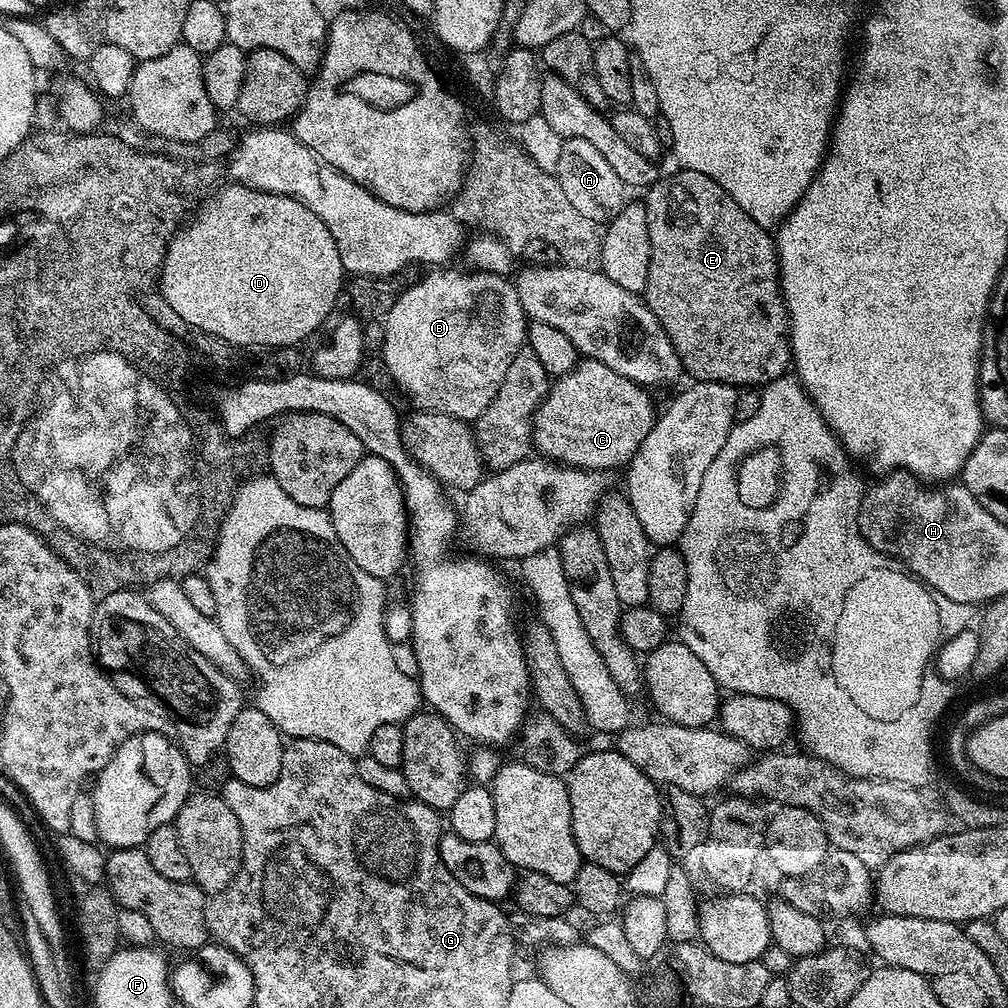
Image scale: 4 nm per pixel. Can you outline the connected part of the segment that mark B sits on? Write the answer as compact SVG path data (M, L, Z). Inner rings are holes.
M440 266L429 274L425 280L420 280L417 284L412 284L404 293L397 295L392 301L391 308L386 313L388 321L384 324L384 364L388 367L388 372L392 375L392 380L412 399L412 408L423 410L425 412L441 412L450 414L454 418L465 422L475 422L490 406L494 394L498 394L498 386L502 386L502 378L506 378L506 370L510 370L510 362L526 344L526 309L521 293L516 293L516 288L511 284L507 275L500 275L494 272L483 272L477 270L467 270L468 272L459 272L451 266Z

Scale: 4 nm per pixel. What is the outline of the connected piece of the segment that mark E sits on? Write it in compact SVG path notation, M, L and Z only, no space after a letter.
M689 168L679 171L665 180L657 179L642 200L650 230L650 270L643 301L670 338L681 369L689 372L693 381L768 384L789 371L792 359L788 308L780 295L780 265L773 237L717 180Z

